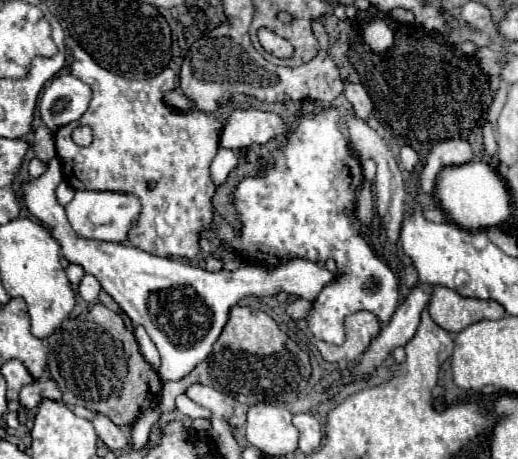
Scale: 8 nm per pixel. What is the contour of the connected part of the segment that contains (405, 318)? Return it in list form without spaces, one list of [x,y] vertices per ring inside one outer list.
[[[416,283],[416,287],[410,289],[404,303],[400,303],[394,311],[392,321],[386,327],[382,327],[380,335],[370,343],[368,351],[360,357],[356,373],[368,373],[380,367],[394,347],[404,347],[414,337],[416,327],[420,323],[420,313],[428,305],[428,301],[430,293],[424,289],[422,283]]]

